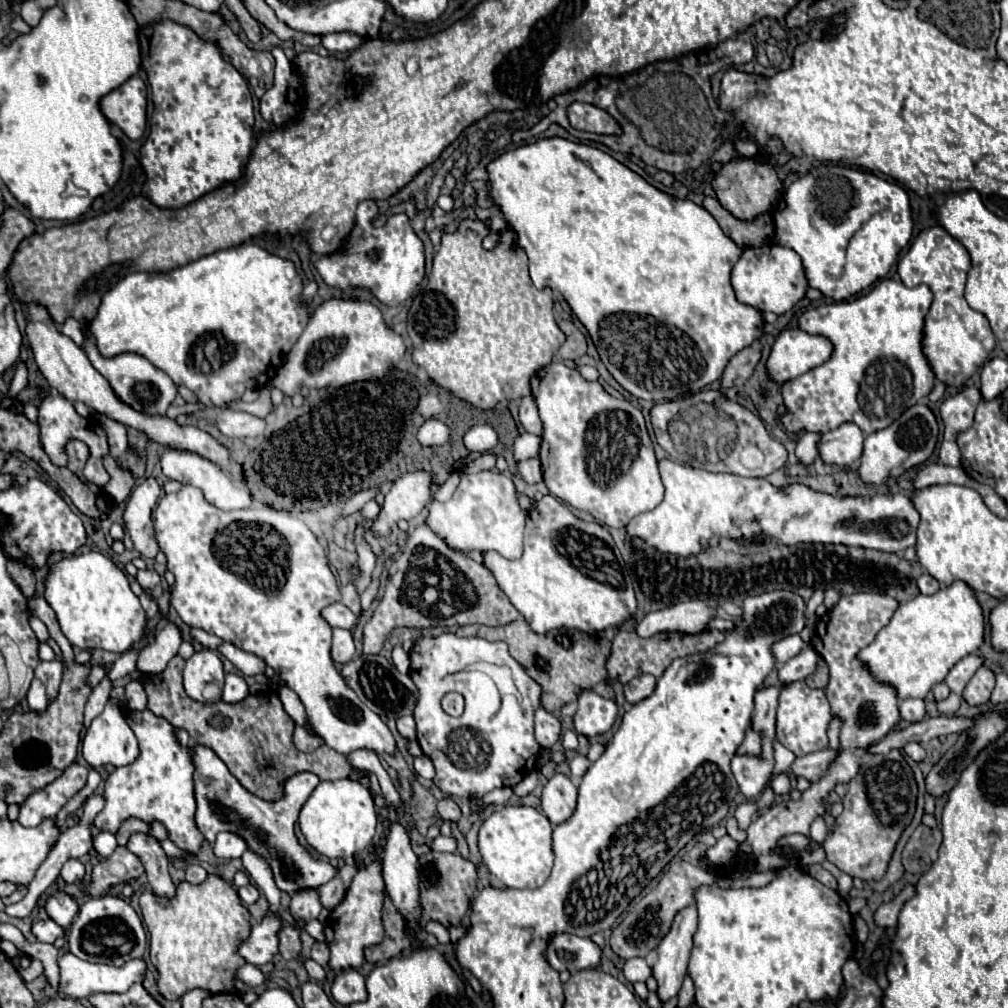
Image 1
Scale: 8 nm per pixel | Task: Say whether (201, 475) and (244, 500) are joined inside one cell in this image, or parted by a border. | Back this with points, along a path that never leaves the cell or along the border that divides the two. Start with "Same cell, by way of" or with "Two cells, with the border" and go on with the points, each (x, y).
Same cell, by way of (221, 494)

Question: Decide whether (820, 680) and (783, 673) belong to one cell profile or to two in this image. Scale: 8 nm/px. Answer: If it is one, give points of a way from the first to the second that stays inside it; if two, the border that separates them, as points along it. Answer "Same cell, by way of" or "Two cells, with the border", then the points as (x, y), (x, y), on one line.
Two cells, with the border (805, 681), (805, 679), (808, 676), (811, 676), (814, 673), (814, 670), (816, 670), (818, 658), (820, 656)

